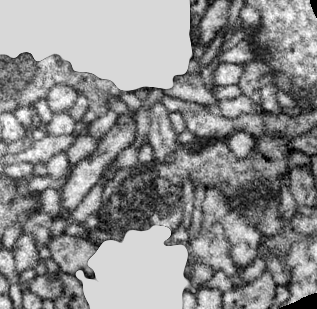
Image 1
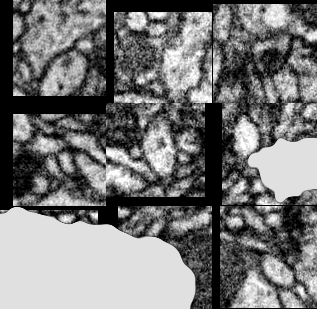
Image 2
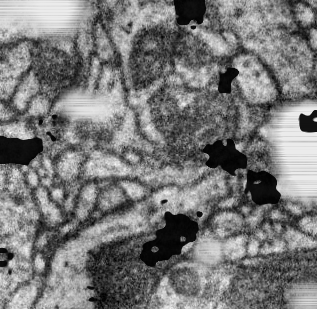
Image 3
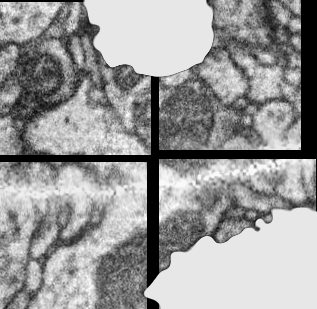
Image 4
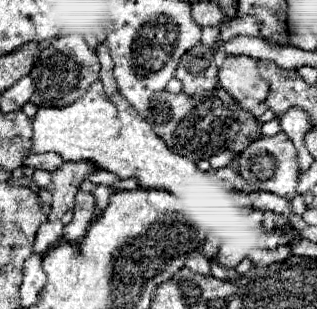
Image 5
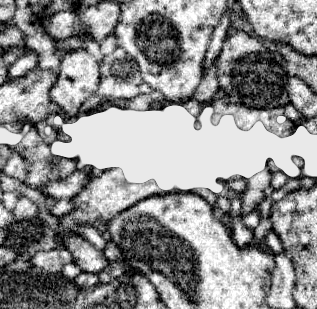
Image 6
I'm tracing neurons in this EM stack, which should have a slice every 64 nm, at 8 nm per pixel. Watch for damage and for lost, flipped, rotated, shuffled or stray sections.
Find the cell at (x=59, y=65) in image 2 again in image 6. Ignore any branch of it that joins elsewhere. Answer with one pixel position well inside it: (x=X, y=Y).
(x=78, y=77)

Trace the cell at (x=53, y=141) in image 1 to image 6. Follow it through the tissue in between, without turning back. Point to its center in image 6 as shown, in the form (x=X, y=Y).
(x=46, y=163)

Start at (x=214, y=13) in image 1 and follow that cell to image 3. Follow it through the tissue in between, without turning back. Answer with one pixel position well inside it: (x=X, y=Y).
(x=24, y=299)

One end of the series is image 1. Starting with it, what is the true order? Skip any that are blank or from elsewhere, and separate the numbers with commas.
1, 2, 3, 4, 5, 6

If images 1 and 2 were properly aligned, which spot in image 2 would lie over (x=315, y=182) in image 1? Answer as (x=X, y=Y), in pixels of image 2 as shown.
(x=296, y=78)

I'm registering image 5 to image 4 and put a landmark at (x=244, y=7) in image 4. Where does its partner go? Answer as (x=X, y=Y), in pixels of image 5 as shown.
(x=269, y=11)

